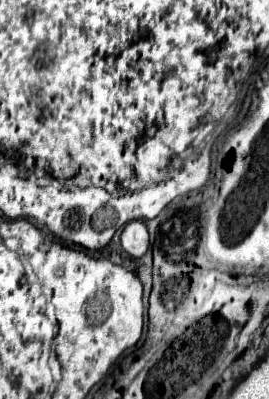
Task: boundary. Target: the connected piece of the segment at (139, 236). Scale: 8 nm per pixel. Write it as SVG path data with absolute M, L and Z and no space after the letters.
M140 220L126 224L122 232L122 248L132 258L142 258L148 252L148 246L150 246L150 236L148 236L146 224Z

